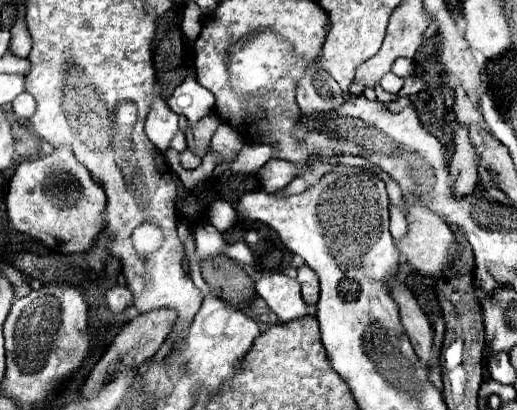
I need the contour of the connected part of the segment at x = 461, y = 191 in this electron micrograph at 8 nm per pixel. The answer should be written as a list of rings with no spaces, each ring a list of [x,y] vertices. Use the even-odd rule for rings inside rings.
[[[467,128],[455,130],[455,154],[451,156],[451,164],[449,164],[453,196],[463,198],[475,190],[477,186],[475,160],[477,160],[477,152],[469,142]]]

